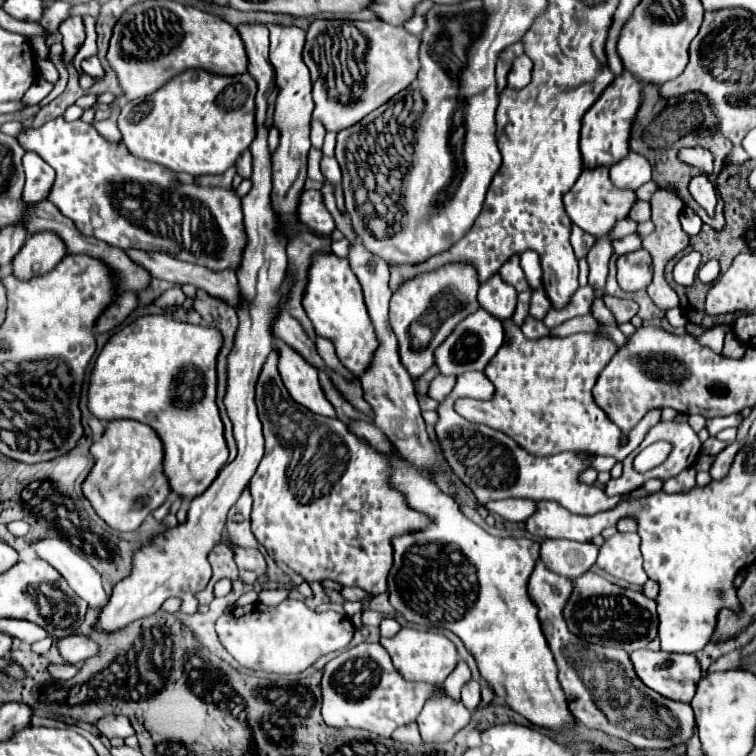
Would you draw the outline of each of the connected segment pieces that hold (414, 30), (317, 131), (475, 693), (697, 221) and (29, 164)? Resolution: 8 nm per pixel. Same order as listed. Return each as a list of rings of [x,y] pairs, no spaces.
[[[415,15],[404,24],[404,27],[409,33],[418,35],[422,27],[426,27],[426,18],[424,15]]]
[[[312,121],[312,133],[310,133],[310,141],[312,141],[312,147],[314,147],[314,149],[320,149],[320,147],[322,147],[324,135],[326,135],[324,125],[320,125],[318,121]]]
[[[474,679],[464,685],[464,689],[462,689],[462,703],[470,711],[478,707],[478,703],[480,703],[480,685]]]
[[[684,207],[682,211],[680,211],[680,225],[682,225],[682,231],[684,233],[688,233],[690,237],[692,235],[698,235],[698,231],[700,231],[700,227],[702,227],[702,219],[690,209],[690,207]]]
[[[28,151],[22,157],[22,165],[24,165],[24,173],[26,173],[26,185],[24,185],[24,201],[26,203],[38,203],[42,199],[46,199],[50,187],[52,187],[52,179],[56,177],[54,169],[36,153]]]

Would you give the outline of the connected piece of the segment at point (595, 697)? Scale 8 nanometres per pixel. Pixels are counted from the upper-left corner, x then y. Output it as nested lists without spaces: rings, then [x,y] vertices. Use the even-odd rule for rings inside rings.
[[[540,561],[536,563],[528,581],[530,597],[538,605],[542,631],[558,665],[558,679],[570,703],[570,711],[580,723],[590,729],[600,729],[606,735],[624,739],[640,749],[670,749],[688,743],[694,735],[694,711],[688,703],[672,701],[658,695],[644,683],[634,671],[630,655],[622,649],[592,645],[574,635],[564,619],[564,609],[572,597],[572,579],[552,575]]]

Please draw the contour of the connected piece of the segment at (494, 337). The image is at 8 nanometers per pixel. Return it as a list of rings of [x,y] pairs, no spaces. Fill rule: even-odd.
[[[482,307],[466,315],[456,329],[446,337],[446,341],[434,351],[434,363],[442,375],[462,375],[466,371],[484,371],[488,361],[496,355],[504,341],[504,331],[500,319],[486,313]]]

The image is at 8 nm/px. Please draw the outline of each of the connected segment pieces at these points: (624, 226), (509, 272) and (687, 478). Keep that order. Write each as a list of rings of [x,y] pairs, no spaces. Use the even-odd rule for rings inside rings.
[[[622,219],[614,225],[614,229],[610,231],[610,237],[612,239],[618,239],[618,237],[624,237],[624,235],[630,235],[636,231],[636,223],[630,221],[630,219]]]
[[[512,257],[508,263],[504,263],[500,267],[500,277],[502,281],[506,281],[508,285],[512,285],[516,291],[526,291],[528,289],[528,283],[524,279],[524,273],[520,269],[520,257]]]
[[[693,467],[686,468],[676,477],[665,481],[662,490],[670,494],[690,491],[696,486],[696,473]]]

